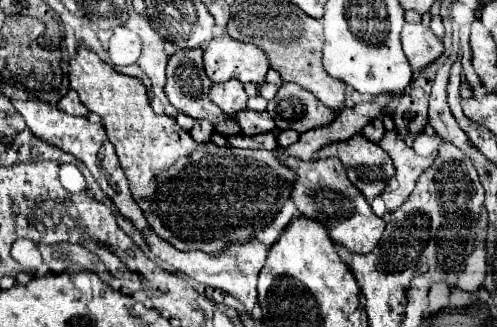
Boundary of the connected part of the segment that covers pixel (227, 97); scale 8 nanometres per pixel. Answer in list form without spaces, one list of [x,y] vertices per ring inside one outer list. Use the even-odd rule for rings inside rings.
[[[226,80],[220,84],[214,84],[208,92],[210,100],[226,114],[226,116],[234,116],[236,112],[246,108],[246,92],[242,88],[242,82],[238,80]]]

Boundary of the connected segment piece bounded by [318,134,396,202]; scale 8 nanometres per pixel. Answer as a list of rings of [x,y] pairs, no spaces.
[[[356,134],[346,142],[328,144],[318,152],[318,158],[330,156],[340,158],[350,182],[366,196],[368,202],[382,194],[396,172],[392,158],[376,142],[364,140],[362,134]]]

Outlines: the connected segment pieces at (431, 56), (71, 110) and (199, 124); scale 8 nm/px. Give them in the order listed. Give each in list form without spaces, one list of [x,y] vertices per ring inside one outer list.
[[[404,24],[402,48],[414,72],[422,70],[424,66],[434,62],[444,52],[442,40],[436,38],[432,30],[422,24]]]
[[[70,90],[70,92],[58,102],[58,108],[60,108],[62,112],[72,114],[72,116],[86,116],[86,114],[88,114],[86,106],[78,100],[78,94],[76,94],[74,90]]]
[[[194,120],[194,126],[190,128],[190,136],[196,142],[208,142],[212,132],[214,132],[214,124],[208,124],[208,120]]]

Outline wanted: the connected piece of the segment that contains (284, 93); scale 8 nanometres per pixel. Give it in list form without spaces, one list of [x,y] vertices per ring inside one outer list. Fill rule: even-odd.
[[[282,82],[278,86],[266,110],[274,118],[278,130],[296,130],[298,134],[326,126],[336,116],[336,112],[326,108],[314,94],[292,82]]]

